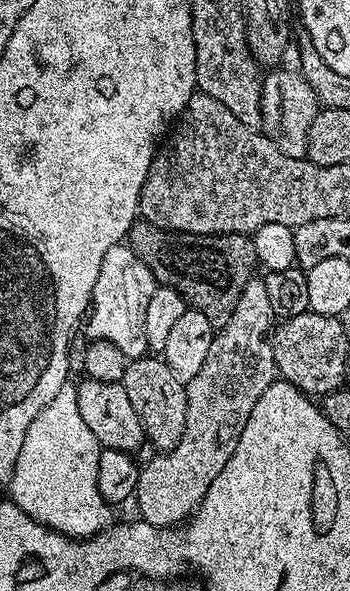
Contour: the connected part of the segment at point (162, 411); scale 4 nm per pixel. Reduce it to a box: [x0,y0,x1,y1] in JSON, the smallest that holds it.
[122,354,186,453]

